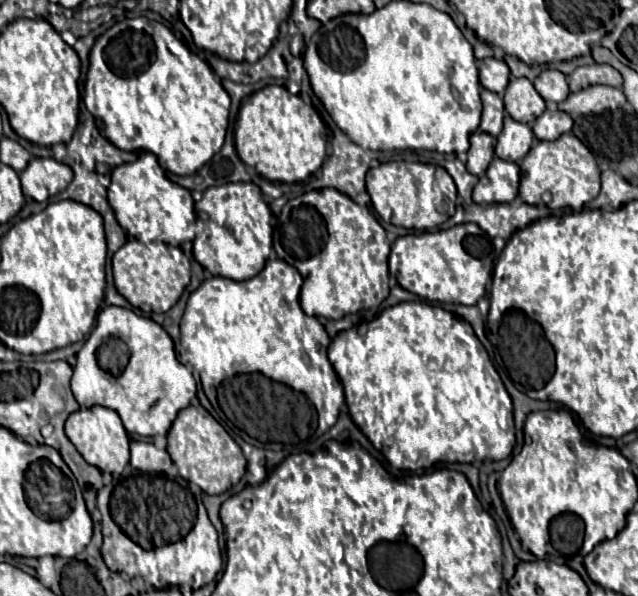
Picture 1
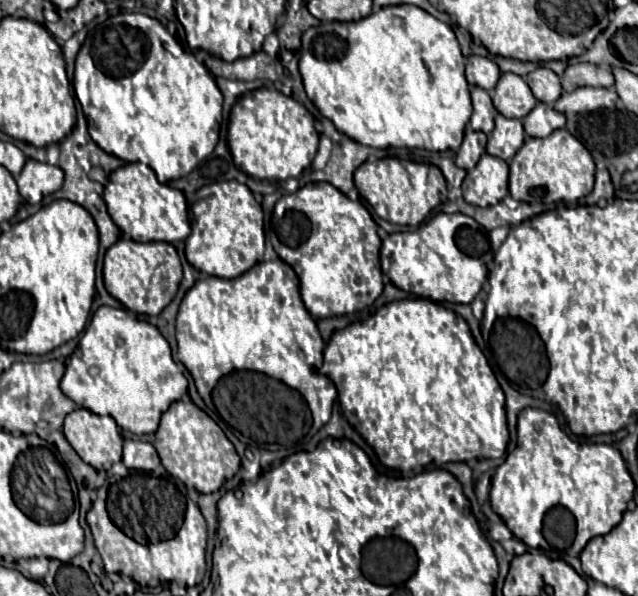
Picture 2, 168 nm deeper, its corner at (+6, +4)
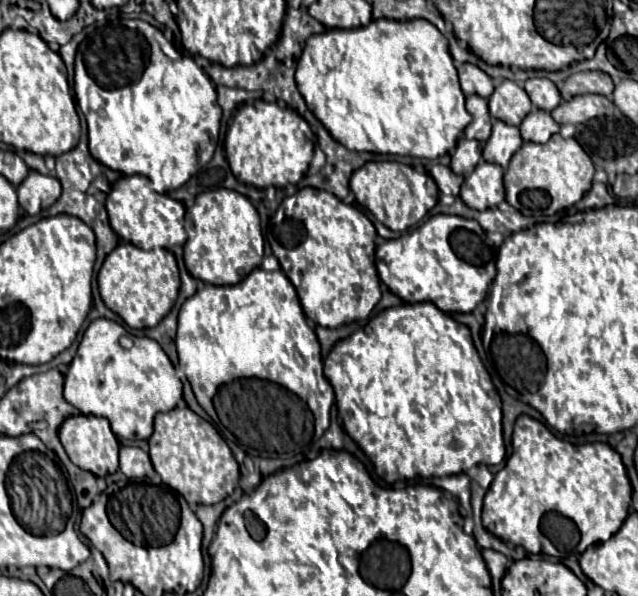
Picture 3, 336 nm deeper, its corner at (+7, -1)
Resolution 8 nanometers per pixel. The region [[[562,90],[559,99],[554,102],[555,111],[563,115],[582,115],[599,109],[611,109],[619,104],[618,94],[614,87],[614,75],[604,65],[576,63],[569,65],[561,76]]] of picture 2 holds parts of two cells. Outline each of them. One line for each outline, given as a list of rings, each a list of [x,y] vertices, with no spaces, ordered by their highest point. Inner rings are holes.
[[[576,63],[569,65],[561,76],[562,90],[573,92],[582,86],[610,88],[614,87],[614,75],[604,65]]]
[[[582,86],[573,92],[563,92],[554,102],[555,111],[563,115],[582,115],[599,109],[611,109],[619,104],[615,89]]]

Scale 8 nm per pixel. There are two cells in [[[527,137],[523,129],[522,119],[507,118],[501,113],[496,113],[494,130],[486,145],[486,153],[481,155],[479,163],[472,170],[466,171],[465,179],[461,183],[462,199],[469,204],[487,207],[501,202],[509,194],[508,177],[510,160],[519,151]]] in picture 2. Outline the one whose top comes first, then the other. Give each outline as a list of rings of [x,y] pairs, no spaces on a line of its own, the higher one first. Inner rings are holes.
[[[497,112],[494,118],[494,130],[488,136],[486,153],[510,163],[521,145],[524,144],[526,137],[522,119],[507,118]]]
[[[483,153],[475,168],[466,171],[460,186],[462,199],[483,208],[498,204],[509,194],[508,177],[508,162]]]

